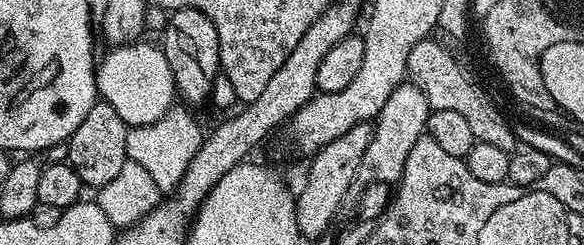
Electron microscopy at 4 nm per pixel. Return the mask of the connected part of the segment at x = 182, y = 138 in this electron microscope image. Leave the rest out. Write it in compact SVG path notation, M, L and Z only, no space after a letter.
M174 107L168 109L155 123L135 125L127 131L127 155L129 160L139 163L149 172L151 178L162 191L172 191L183 179L191 159L201 150L203 129L197 126L197 121L188 113L188 108Z

